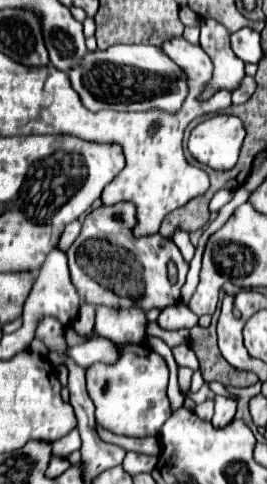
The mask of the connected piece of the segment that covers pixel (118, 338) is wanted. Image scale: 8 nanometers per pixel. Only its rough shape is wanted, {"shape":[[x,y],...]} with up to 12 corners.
{"shape":[[96,308],[96,332],[116,344],[138,344],[144,310]]}

